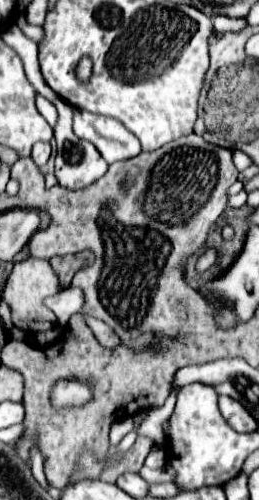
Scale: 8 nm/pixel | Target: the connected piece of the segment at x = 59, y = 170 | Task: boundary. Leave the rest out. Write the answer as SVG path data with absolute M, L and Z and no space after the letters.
M51 93L47 97L51 103L57 105L57 111L59 111L59 121L57 121L57 127L55 127L55 139L57 139L57 159L55 159L55 175L59 179L59 183L67 189L83 189L87 185L91 185L93 181L97 181L105 171L107 171L107 163L105 159L99 155L99 151L95 149L93 143L89 141L81 141L79 137L73 135L71 131L71 119L73 119L73 107L63 101L59 95Z

